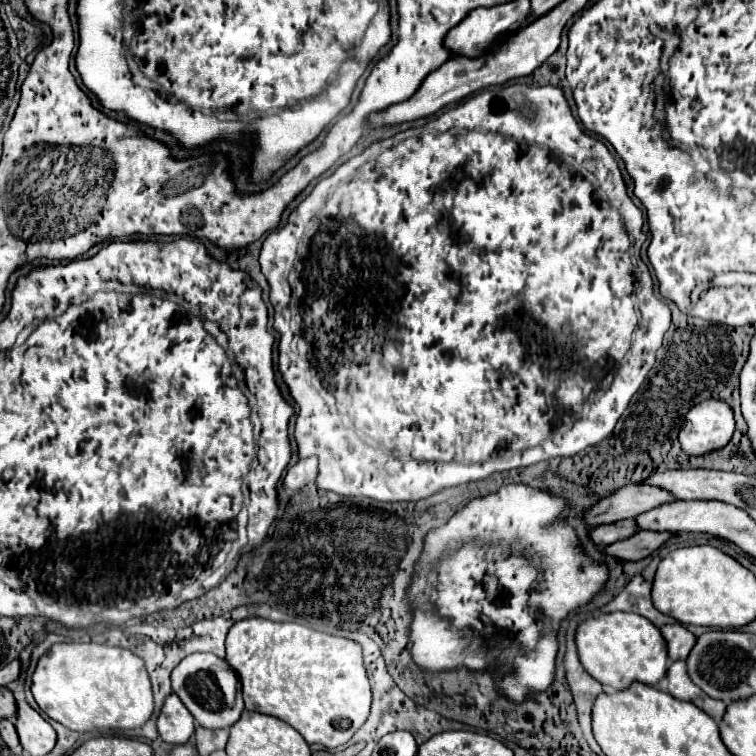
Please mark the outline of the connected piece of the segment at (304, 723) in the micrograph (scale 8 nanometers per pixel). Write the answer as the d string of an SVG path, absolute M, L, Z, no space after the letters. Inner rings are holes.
M253 617L231 627L227 635L225 661L237 671L241 679L245 709L283 719L295 731L299 731L309 745L317 743L327 749L345 745L369 717L371 687L363 667L361 645L351 639L319 633L297 623L275 623L269 619Z

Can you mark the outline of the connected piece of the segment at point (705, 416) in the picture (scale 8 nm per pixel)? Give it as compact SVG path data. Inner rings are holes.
M709 399L691 407L679 431L679 441L685 453L703 455L725 447L733 431L735 421L731 407L723 401Z

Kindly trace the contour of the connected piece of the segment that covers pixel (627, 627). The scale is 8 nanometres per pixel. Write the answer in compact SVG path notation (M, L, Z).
M615 611L585 619L575 631L575 645L585 671L601 685L615 687L615 691L629 687L631 681L653 685L667 671L667 645L661 631L637 613Z

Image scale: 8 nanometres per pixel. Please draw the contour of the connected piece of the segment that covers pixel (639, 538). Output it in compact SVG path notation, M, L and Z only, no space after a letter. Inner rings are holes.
M637 531L625 541L617 541L613 545L603 547L601 551L605 555L617 557L621 561L639 561L653 553L659 545L663 545L669 539L669 533L657 533L657 531Z

